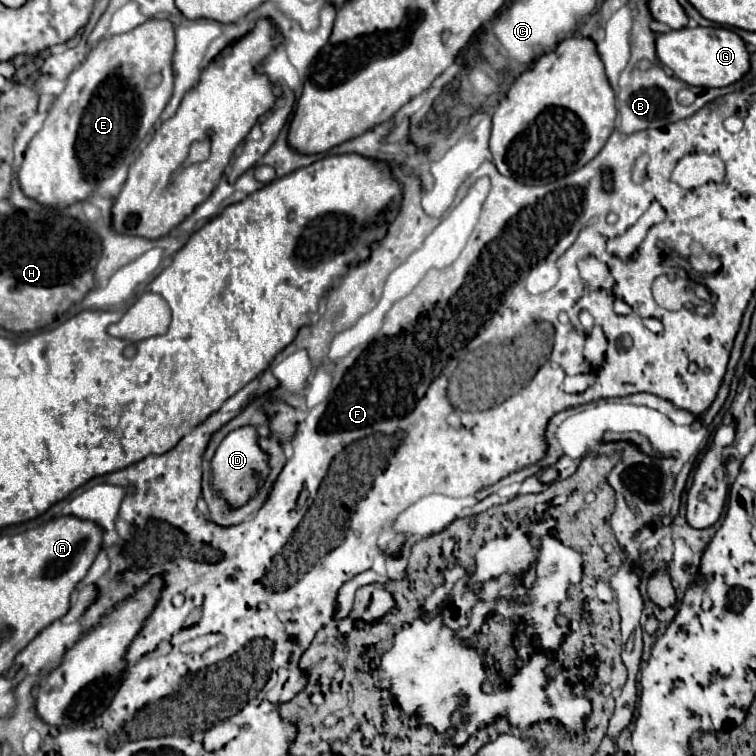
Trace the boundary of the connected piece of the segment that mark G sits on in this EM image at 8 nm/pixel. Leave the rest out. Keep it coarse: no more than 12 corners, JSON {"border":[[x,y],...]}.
{"border":[[725,27],[657,35],[657,57],[689,85],[727,87],[751,67]]}

